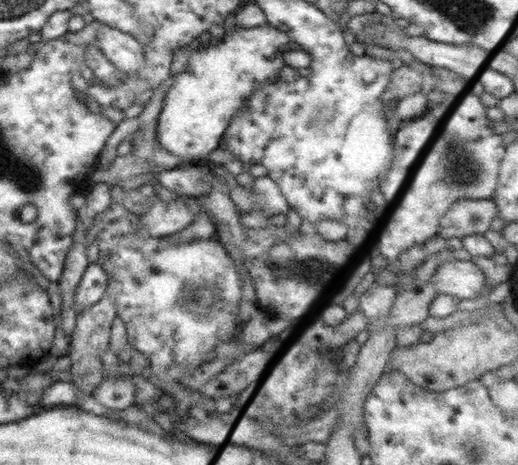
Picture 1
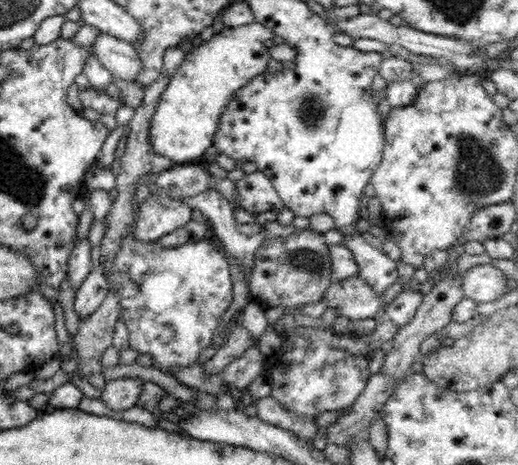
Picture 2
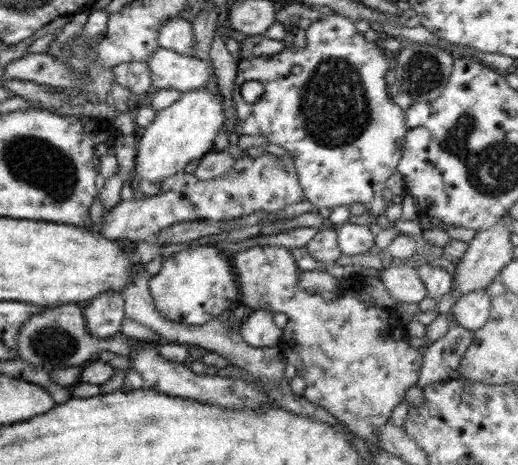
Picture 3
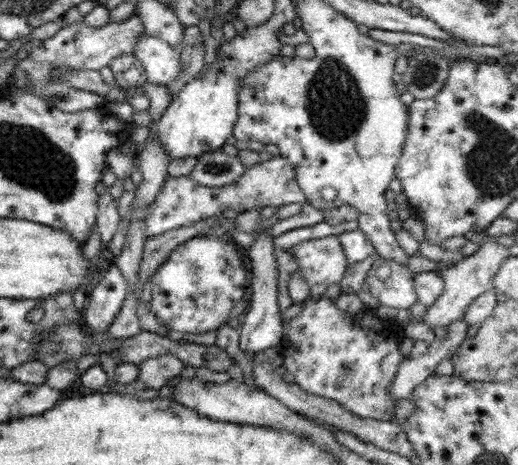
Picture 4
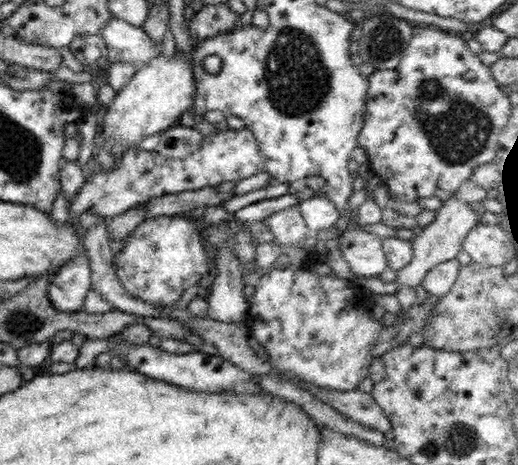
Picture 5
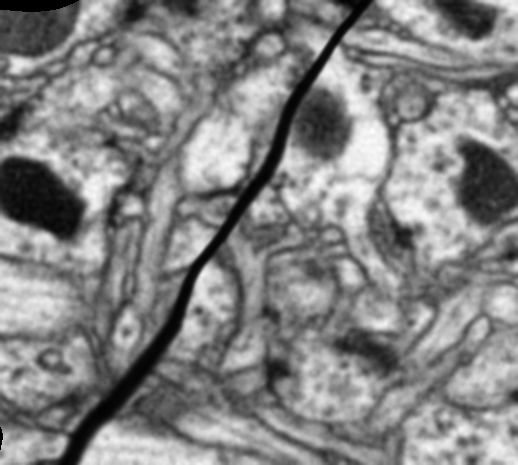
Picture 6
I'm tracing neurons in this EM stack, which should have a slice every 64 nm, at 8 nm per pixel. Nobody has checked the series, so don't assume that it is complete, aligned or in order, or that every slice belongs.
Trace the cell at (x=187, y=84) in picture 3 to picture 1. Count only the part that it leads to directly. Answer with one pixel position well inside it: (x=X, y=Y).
(x=120, y=48)

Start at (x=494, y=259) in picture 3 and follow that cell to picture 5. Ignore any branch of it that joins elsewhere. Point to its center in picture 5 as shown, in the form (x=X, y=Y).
(x=439, y=242)

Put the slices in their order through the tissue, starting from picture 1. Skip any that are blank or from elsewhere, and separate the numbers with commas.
1, 2, 6, 4, 5, 3

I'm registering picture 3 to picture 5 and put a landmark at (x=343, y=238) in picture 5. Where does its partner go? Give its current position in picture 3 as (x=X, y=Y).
(x=378, y=268)

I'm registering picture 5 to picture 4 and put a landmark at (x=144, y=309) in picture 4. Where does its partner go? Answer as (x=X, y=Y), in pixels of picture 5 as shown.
(x=110, y=285)

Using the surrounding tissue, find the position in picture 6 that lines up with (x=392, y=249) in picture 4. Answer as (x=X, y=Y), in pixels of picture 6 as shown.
(x=382, y=274)

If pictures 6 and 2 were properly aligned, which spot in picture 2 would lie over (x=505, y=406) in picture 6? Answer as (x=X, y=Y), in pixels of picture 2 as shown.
(x=489, y=389)

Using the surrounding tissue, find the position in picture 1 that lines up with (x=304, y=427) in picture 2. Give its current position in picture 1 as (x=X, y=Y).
(x=284, y=421)

